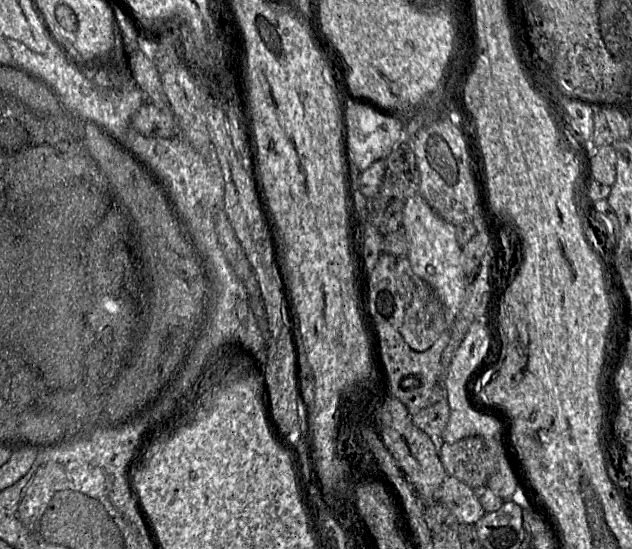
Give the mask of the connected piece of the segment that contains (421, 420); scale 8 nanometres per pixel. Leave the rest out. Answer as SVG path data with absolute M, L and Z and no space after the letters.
M447 398L432 404L412 416L412 421L416 427L424 431L432 440L435 449L440 456L443 446L443 432L450 417L450 407Z

